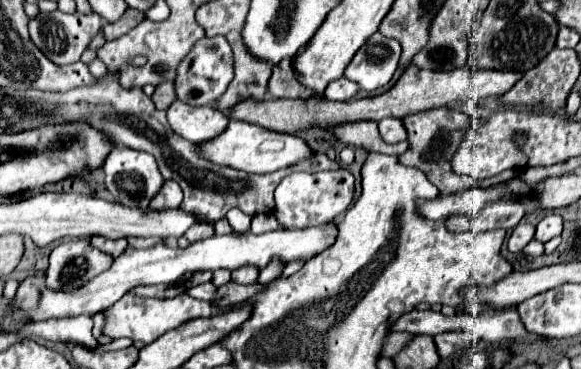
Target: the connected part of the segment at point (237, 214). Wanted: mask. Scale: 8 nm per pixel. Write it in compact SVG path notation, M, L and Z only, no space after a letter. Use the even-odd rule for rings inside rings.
M231 209L227 213L227 221L235 231L249 231L249 225L251 225L251 217L247 217L241 209Z

